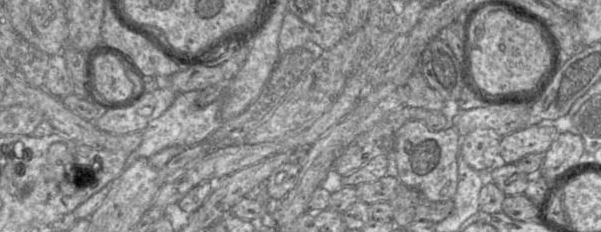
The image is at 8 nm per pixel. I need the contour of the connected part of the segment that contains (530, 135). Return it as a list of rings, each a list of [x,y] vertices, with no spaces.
[[[552,125],[525,126],[500,138],[499,154],[506,164],[517,163],[528,154],[544,154],[557,135]]]

